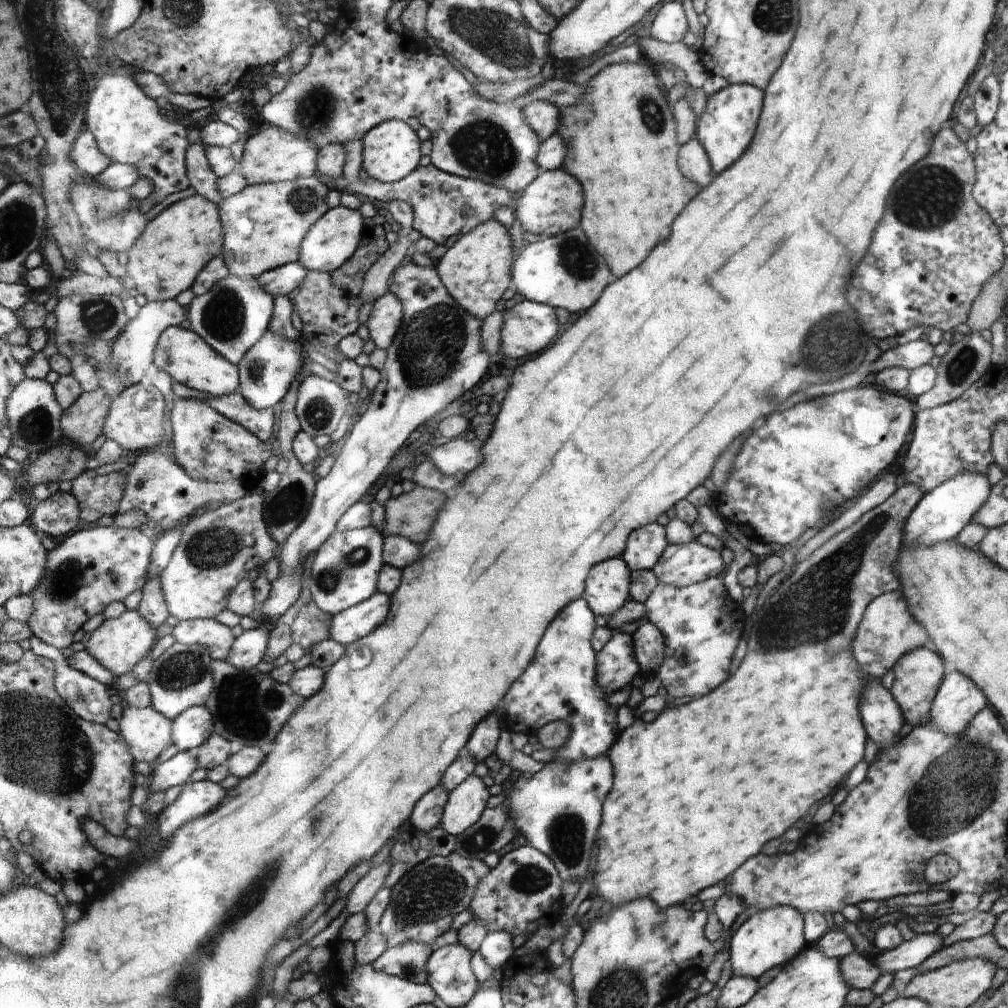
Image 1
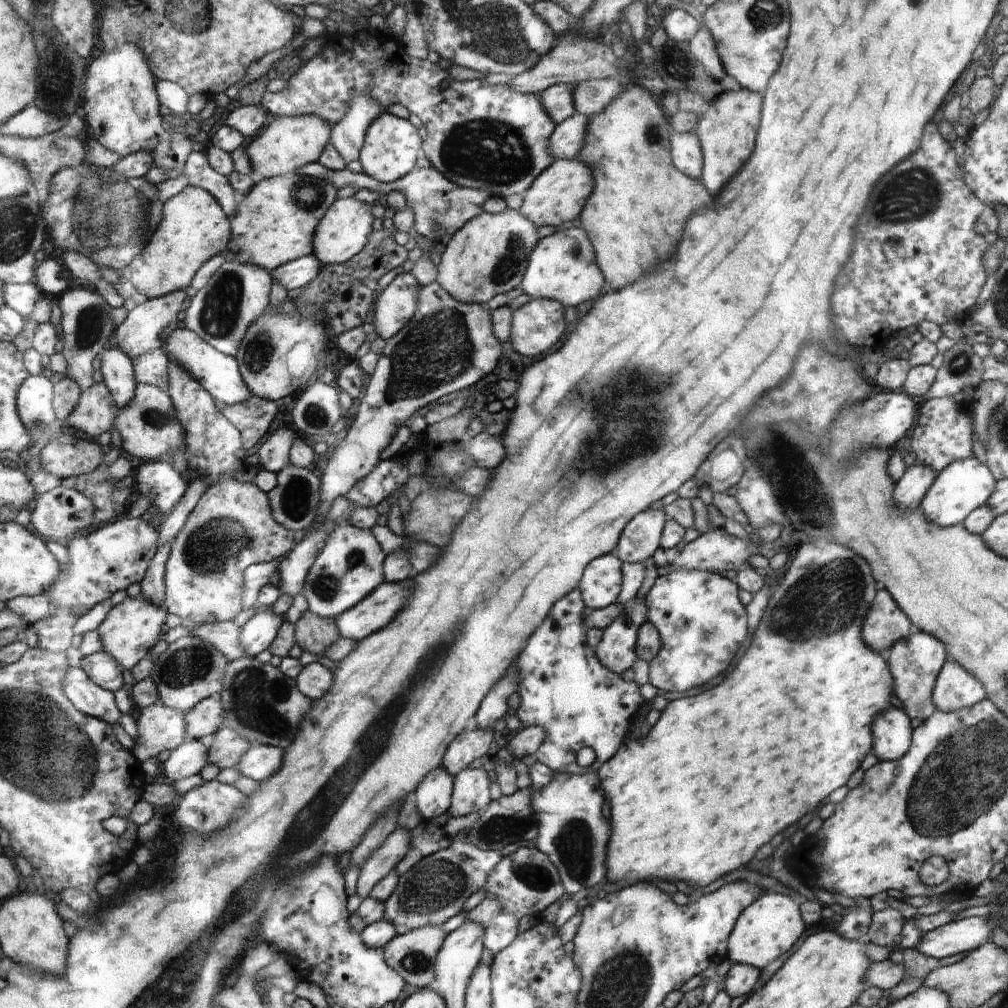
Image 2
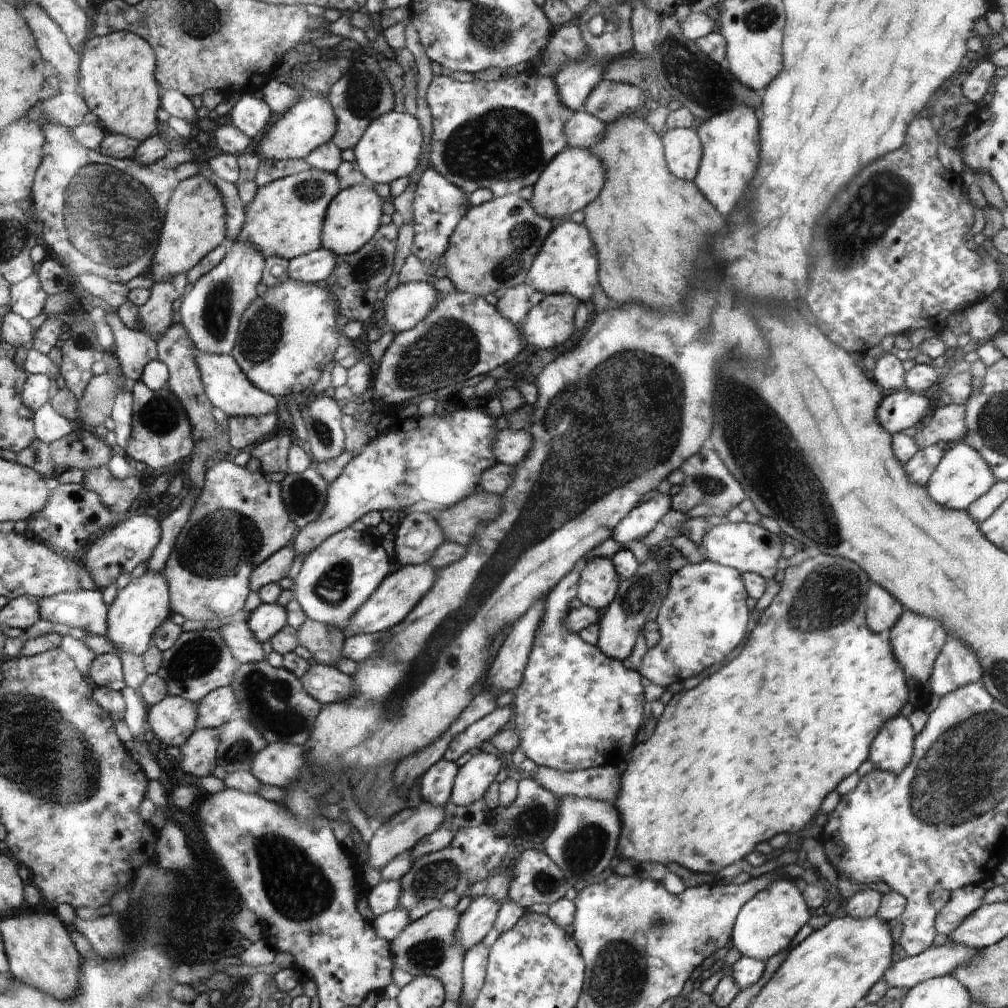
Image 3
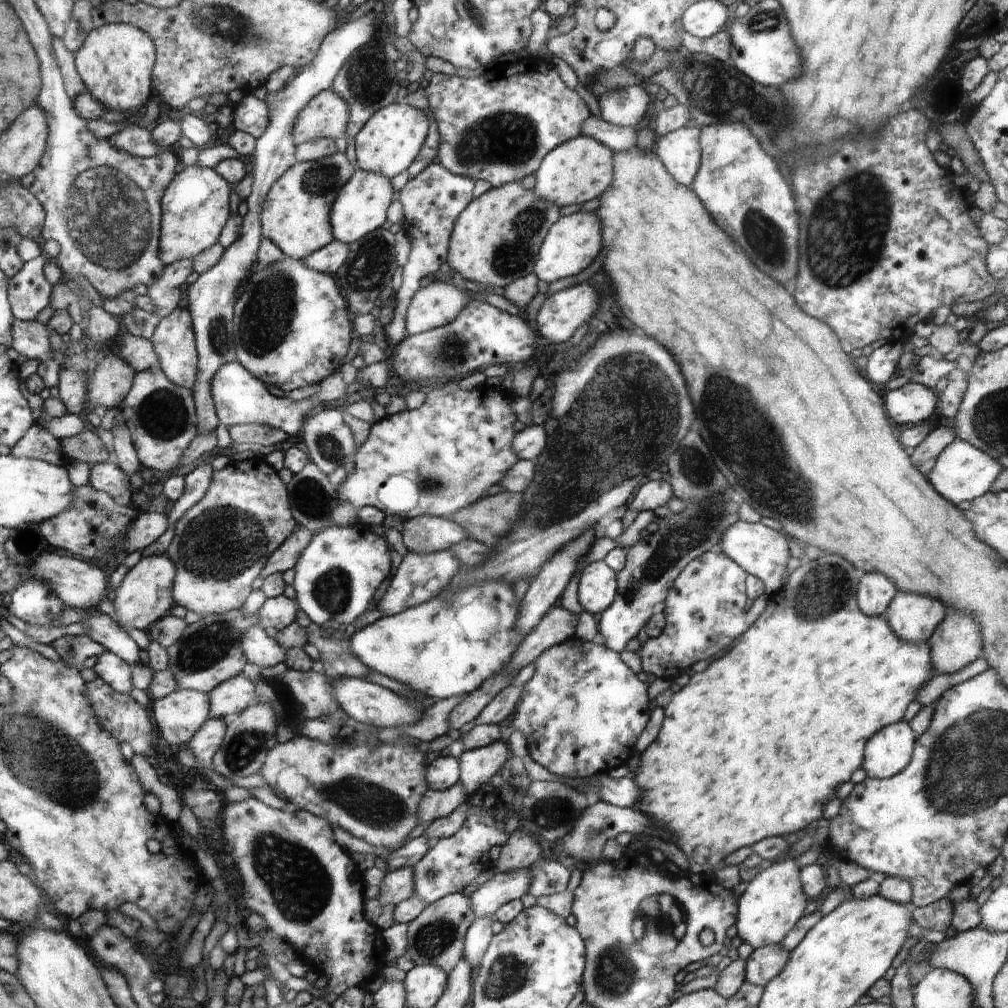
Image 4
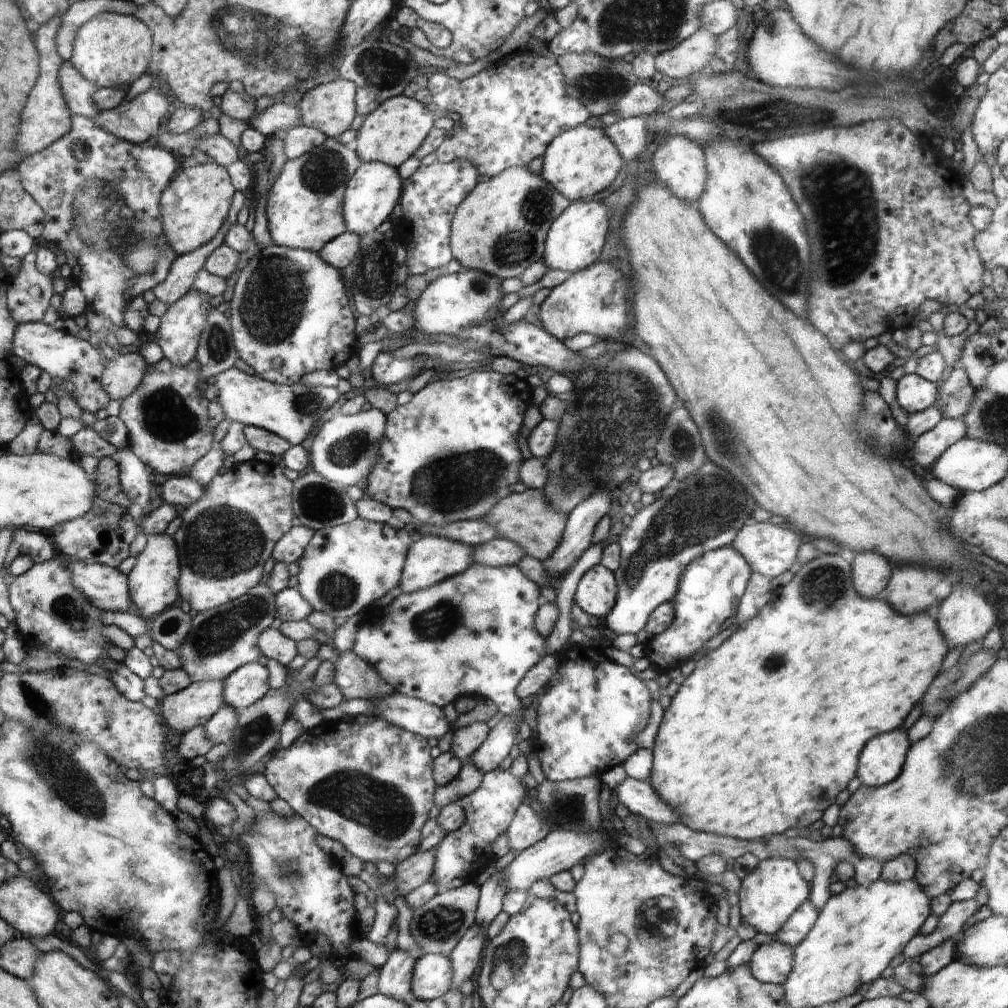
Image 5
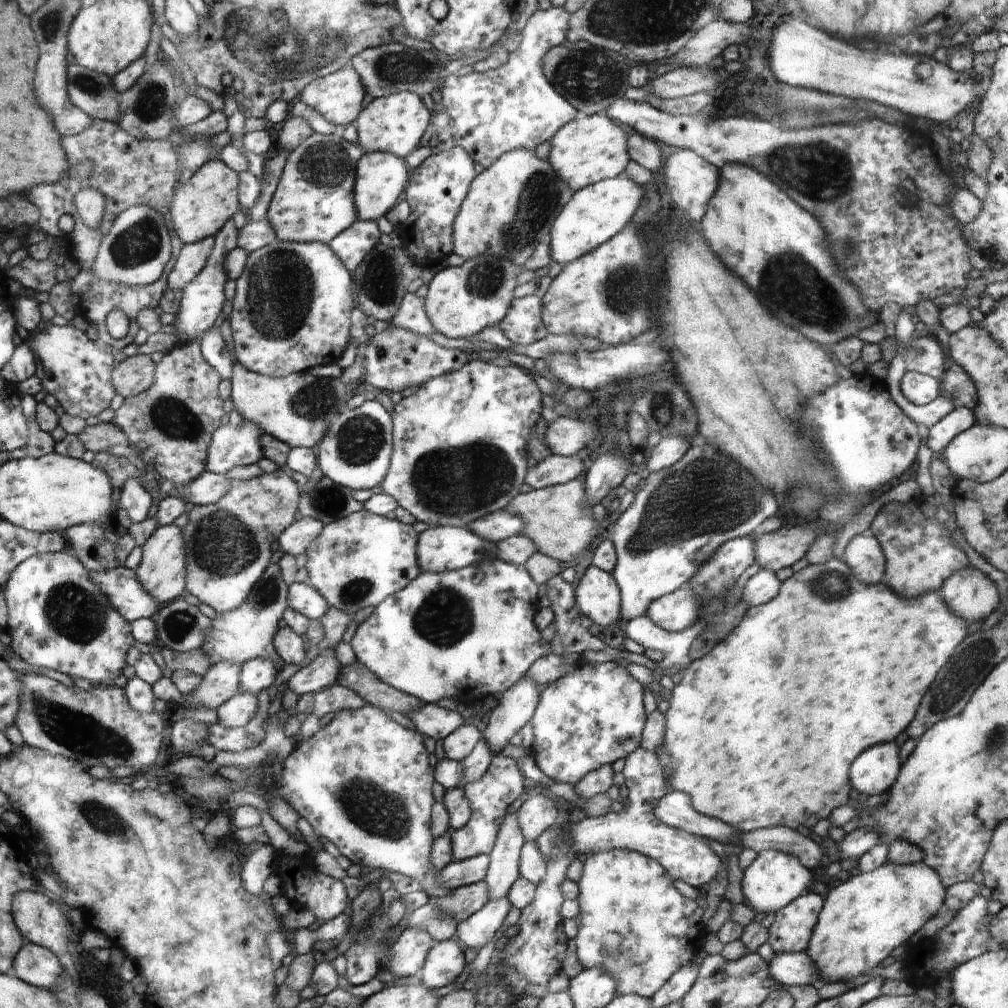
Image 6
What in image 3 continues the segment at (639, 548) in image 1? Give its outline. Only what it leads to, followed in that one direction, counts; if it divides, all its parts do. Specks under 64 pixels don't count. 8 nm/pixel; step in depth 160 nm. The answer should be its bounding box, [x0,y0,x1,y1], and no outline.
[614,493,671,546]

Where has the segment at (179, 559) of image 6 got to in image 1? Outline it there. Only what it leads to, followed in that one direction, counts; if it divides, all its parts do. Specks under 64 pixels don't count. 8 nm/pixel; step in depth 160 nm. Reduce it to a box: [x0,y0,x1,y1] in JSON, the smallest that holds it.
[85,609,156,678]

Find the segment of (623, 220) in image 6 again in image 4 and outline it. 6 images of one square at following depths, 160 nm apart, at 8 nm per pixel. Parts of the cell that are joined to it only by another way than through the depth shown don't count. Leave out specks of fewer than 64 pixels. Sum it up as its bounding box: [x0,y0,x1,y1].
[533,213,602,284]

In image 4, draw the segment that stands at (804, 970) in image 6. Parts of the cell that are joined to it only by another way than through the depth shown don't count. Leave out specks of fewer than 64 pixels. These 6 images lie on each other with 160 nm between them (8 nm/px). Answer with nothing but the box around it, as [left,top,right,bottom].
[745,944,789,987]

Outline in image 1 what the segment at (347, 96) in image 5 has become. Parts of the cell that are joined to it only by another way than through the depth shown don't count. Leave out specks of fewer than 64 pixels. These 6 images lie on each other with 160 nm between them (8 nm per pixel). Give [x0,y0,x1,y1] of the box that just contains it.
[236,125,317,185]

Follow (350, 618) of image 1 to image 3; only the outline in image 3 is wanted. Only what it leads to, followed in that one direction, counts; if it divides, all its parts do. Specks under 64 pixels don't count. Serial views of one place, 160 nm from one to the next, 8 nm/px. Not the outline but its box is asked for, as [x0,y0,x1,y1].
[344,563,437,637]

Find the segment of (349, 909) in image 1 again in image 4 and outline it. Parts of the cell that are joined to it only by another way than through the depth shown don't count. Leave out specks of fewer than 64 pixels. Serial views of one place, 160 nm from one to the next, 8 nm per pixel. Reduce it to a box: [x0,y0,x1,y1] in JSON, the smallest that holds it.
[419,781,467,824]

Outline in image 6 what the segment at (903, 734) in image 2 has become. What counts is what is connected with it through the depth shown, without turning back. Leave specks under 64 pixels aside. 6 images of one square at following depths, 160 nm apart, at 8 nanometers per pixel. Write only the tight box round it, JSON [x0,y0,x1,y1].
[850,741,902,796]

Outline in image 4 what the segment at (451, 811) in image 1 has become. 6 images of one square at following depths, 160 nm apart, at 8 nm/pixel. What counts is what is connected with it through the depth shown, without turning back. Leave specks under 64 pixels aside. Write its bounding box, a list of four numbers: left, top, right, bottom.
[458,740,514,796]

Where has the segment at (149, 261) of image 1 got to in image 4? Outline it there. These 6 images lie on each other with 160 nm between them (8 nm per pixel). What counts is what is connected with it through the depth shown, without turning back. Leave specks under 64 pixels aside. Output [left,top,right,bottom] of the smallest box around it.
[160,167,232,266]

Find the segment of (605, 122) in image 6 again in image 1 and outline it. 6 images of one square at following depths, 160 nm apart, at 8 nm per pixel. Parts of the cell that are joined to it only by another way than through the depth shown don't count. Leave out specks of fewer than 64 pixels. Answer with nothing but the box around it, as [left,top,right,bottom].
[516,168,584,238]

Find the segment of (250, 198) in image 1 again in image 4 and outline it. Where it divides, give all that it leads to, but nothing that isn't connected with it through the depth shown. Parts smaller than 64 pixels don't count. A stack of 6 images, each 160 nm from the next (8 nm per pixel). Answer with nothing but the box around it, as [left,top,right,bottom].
[261,152,356,261]

